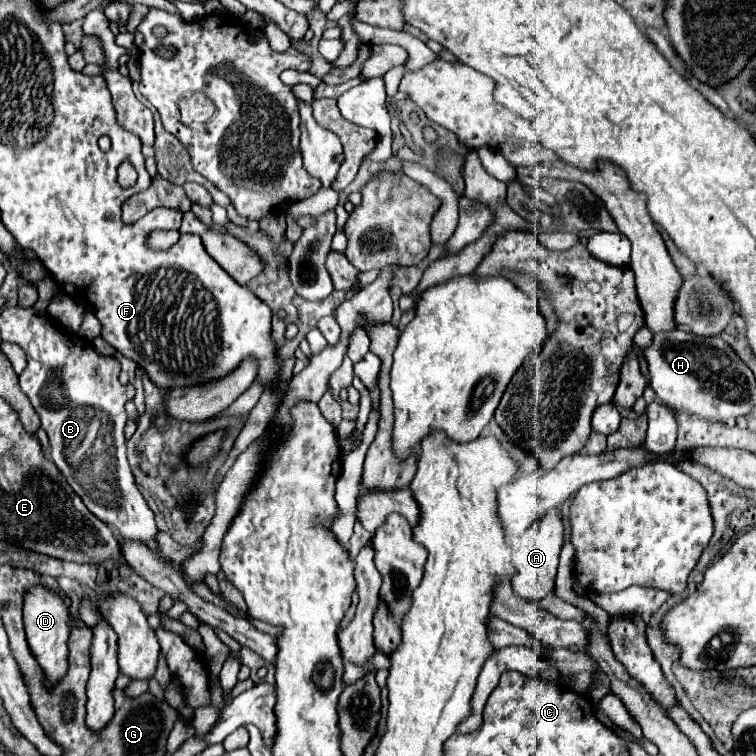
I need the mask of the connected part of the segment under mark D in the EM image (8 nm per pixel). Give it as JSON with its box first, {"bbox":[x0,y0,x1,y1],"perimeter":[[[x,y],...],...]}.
{"bbox":[22,584,78,688],"perimeter":[[[36,584],[32,588],[26,590],[24,594],[24,604],[22,604],[22,612],[24,612],[24,632],[26,632],[26,642],[30,646],[32,656],[36,658],[38,666],[44,672],[44,684],[46,688],[56,686],[68,672],[68,636],[70,630],[74,626],[78,626],[78,622],[68,614],[68,608],[64,604],[64,600],[58,596],[58,592]]]}

